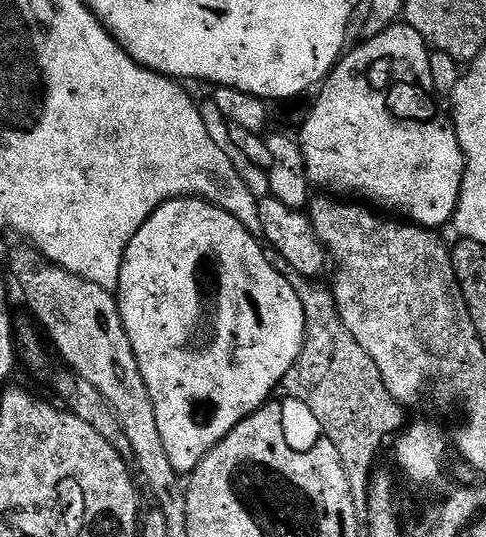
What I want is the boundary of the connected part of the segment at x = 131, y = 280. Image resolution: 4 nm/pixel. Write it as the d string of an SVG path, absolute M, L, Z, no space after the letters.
M173 198L169 202L164 202L146 220L143 228L135 232L131 244L125 250L119 272L119 284L115 291L117 307L121 310L121 319L131 340L139 372L147 384L147 392L151 392L151 404L155 404L155 421L159 423L159 436L163 439L163 448L167 448L171 468L175 468L182 476L192 474L203 460L203 456L207 456L207 452L215 448L215 444L222 442L240 422L270 401L269 393L281 381L282 385L290 377L291 371L298 365L302 350L305 349L305 313L301 298L288 277L284 273L281 275L269 263L269 258L261 251L260 245L262 246L262 243L254 234L247 232L247 228L243 228L243 224L235 220L235 216L223 212L218 206L212 206L201 198Z

